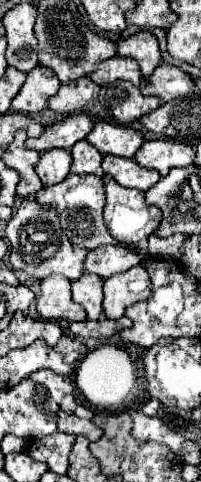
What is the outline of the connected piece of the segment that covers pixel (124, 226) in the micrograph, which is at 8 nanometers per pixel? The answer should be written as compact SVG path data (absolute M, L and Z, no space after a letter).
M113 178L105 182L105 226L109 234L123 244L137 244L159 228L161 210L147 204L141 190L119 186Z

